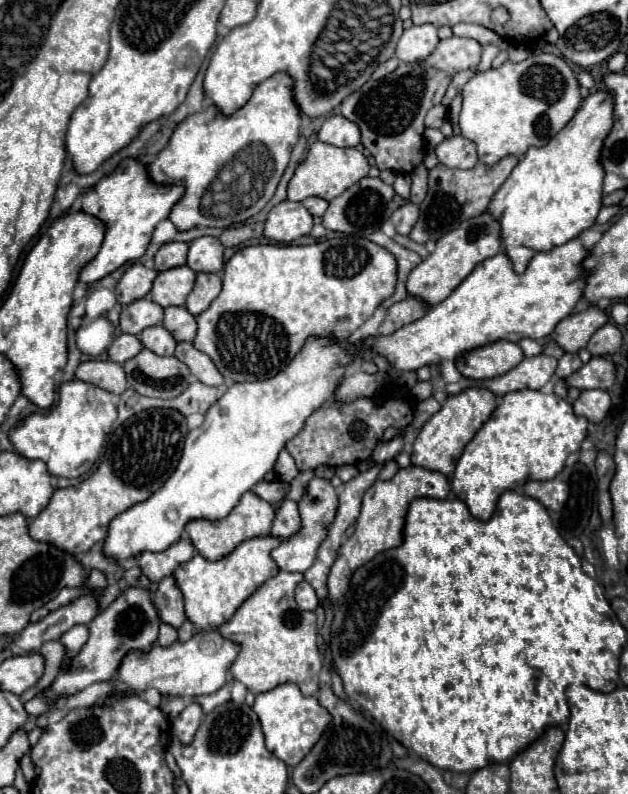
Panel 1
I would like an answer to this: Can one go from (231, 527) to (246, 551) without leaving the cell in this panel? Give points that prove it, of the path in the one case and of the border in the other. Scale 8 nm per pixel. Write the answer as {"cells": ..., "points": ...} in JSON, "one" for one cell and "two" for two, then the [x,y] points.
{"cells":"two","points":[[196,553],[201,554],[207,560],[220,560],[223,556],[230,554],[241,542],[249,540],[249,538],[256,538],[257,536],[270,535]]}

